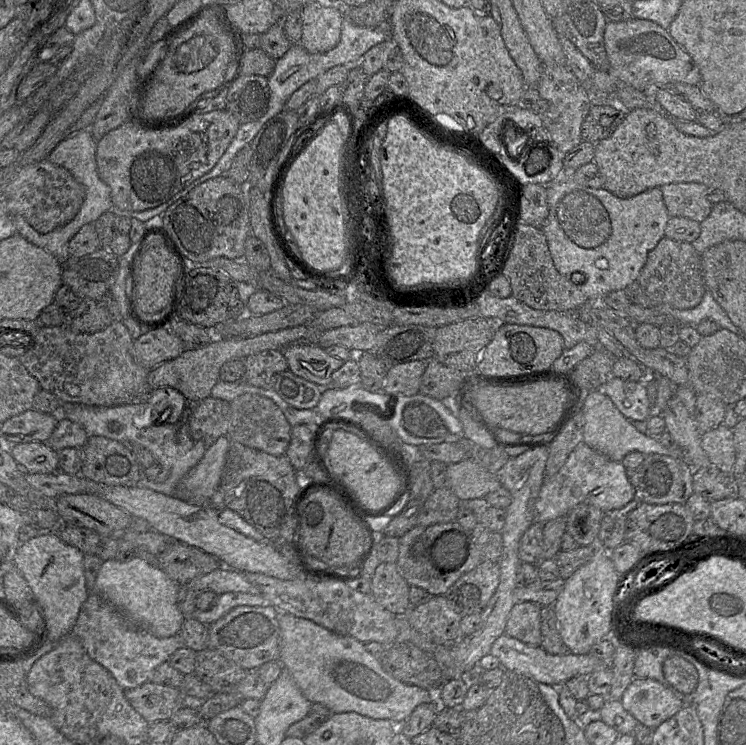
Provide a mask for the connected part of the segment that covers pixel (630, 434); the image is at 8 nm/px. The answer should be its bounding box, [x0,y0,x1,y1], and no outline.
[583,390,683,462]

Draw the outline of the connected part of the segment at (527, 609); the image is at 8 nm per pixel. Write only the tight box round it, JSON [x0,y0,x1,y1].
[505,602,541,646]

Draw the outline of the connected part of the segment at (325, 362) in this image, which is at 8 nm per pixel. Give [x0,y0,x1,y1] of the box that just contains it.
[283,345,344,386]

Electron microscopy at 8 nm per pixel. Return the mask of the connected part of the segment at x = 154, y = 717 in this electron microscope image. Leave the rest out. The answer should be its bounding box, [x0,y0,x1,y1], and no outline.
[124,681,183,724]

